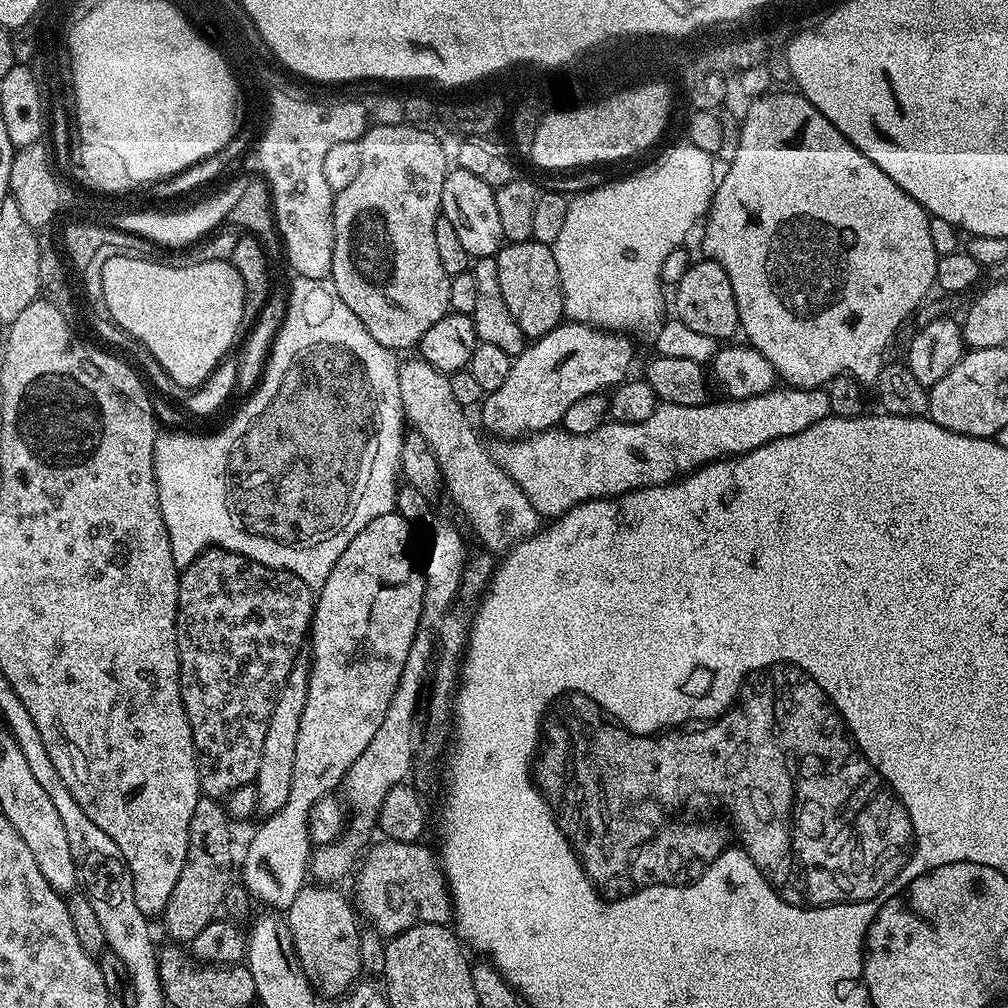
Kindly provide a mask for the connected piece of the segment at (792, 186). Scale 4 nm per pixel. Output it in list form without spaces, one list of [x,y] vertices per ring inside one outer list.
[[[780,90],[775,94],[765,94],[759,98],[753,99],[752,104],[748,108],[748,113],[742,116],[741,123],[741,141],[738,145],[738,154],[734,154],[734,160],[727,165],[724,176],[719,177],[716,190],[712,193],[712,204],[708,207],[706,219],[703,221],[702,229],[704,228],[704,252],[703,255],[707,259],[718,262],[718,266],[722,266],[722,270],[726,270],[726,278],[730,278],[730,286],[734,286],[734,302],[738,302],[738,318],[740,319],[740,328],[745,332],[747,343],[751,347],[756,348],[764,357],[766,362],[770,362],[770,366],[779,369],[782,362],[780,360],[792,360],[792,372],[796,376],[800,376],[804,372],[804,356],[840,356],[840,364],[845,373],[851,374],[860,381],[861,385],[872,386],[875,385],[876,379],[880,371],[884,369],[886,357],[884,351],[888,348],[888,343],[896,336],[896,331],[899,330],[900,324],[904,324],[912,316],[912,311],[923,302],[928,296],[928,291],[933,291],[936,282],[936,261],[938,259],[938,251],[936,252],[936,240],[932,237],[932,224],[928,212],[918,203],[914,198],[910,198],[910,194],[906,194],[906,190],[902,190],[902,186],[898,186],[898,182],[894,182],[894,178],[890,178],[886,174],[882,174],[882,170],[878,170],[878,166],[874,166],[874,162],[870,162],[870,158],[866,158],[866,154],[862,154],[849,140],[837,130],[837,128],[827,120],[812,105],[809,100],[795,91],[784,92],[788,90]]]

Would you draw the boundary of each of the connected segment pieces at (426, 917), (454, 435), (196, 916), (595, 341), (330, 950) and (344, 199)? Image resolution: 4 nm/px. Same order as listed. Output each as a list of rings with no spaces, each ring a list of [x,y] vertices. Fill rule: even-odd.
[[[387,838],[381,841],[367,849],[355,873],[354,900],[359,915],[363,919],[365,916],[367,923],[385,938],[402,934],[402,930],[410,930],[415,924],[448,924],[453,919],[452,894],[437,853],[423,848],[420,842],[411,844]]]
[[[413,358],[400,364],[398,390],[402,394],[402,406],[407,423],[418,434],[422,434],[426,442],[430,442],[430,450],[438,460],[446,496],[448,492],[449,498],[456,503],[457,510],[468,519],[473,534],[484,543],[481,545],[493,554],[504,554],[515,544],[521,544],[528,537],[535,536],[542,527],[542,518],[530,504],[530,498],[526,498],[524,491],[516,485],[514,478],[504,473],[503,468],[494,459],[493,453],[491,456],[484,449],[484,444],[480,441],[481,433],[479,431],[476,433],[472,429],[472,424],[468,421],[469,413],[454,399],[454,394],[450,391],[448,376],[439,372],[434,366],[430,366],[430,362]]]
[[[201,795],[190,818],[186,862],[182,866],[182,874],[178,874],[178,882],[174,882],[174,894],[170,894],[170,902],[166,902],[162,913],[164,928],[172,939],[169,941],[192,941],[201,930],[206,930],[210,921],[217,919],[223,909],[227,890],[234,883],[231,826],[225,805],[219,799]]]
[[[562,322],[545,336],[535,337],[514,357],[505,384],[485,395],[479,409],[483,431],[504,436],[500,438],[509,441],[557,427],[572,403],[595,392],[607,393],[629,379],[632,344],[628,338],[618,332],[575,322]]]
[[[306,884],[286,910],[286,923],[305,975],[316,992],[321,995],[326,994],[328,998],[338,998],[344,995],[355,985],[355,982],[359,979],[358,974],[361,975],[362,972],[359,950],[361,929],[356,922],[358,916],[351,901],[348,902],[336,890],[338,889],[329,885]]]
[[[403,122],[398,125],[380,125],[369,127],[368,131],[360,137],[360,149],[362,150],[362,163],[358,166],[358,175],[354,178],[354,183],[346,186],[346,190],[335,193],[332,201],[332,225],[334,226],[334,246],[332,247],[332,275],[331,280],[346,306],[358,314],[358,322],[370,330],[370,338],[382,346],[393,350],[400,348],[415,349],[420,343],[422,334],[438,322],[438,318],[447,316],[450,309],[450,278],[446,270],[442,270],[442,261],[438,258],[438,249],[434,243],[434,222],[442,215],[440,203],[442,202],[442,182],[446,182],[446,174],[450,171],[450,156],[444,153],[444,148],[440,145],[440,140],[429,129],[424,126],[417,126]]]

